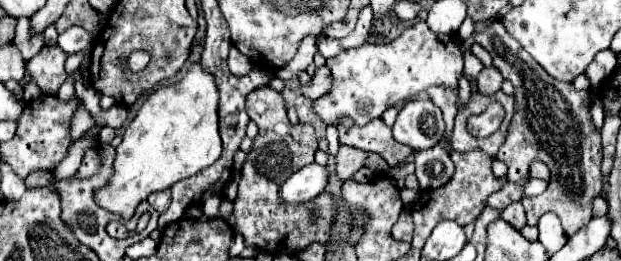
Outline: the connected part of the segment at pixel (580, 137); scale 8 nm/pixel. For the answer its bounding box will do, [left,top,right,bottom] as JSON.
[474,23,602,237]

